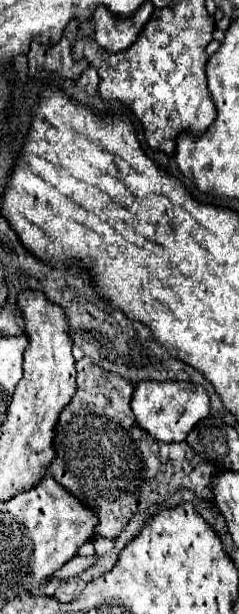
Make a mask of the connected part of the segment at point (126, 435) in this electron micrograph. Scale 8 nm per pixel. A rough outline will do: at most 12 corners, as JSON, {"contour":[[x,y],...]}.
{"contour":[[77,361],[49,471],[115,539],[179,487],[215,467],[159,445],[133,383]]}

